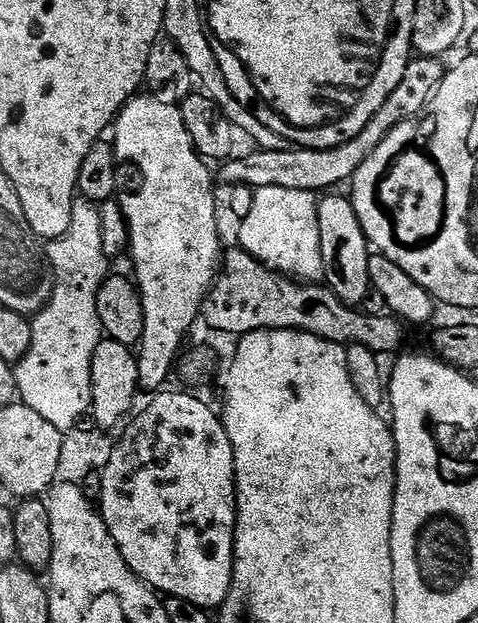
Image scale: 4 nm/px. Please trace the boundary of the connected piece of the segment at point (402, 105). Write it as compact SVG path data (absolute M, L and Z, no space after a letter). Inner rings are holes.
M425 56L415 57L408 64L400 84L396 84L396 92L384 100L380 112L368 120L364 132L352 140L348 140L339 146L329 148L291 148L289 150L263 150L257 149L244 158L227 159L218 171L219 181L227 186L243 185L252 189L258 188L300 188L301 190L313 190L315 192L326 192L331 188L338 188L341 182L349 183L354 173L372 156L372 152L404 120L414 118L430 102L430 97L438 90L442 77L446 75L447 67L442 66L443 59L427 58ZM330 186L330 187L329 187ZM322 190L322 191L321 191Z

